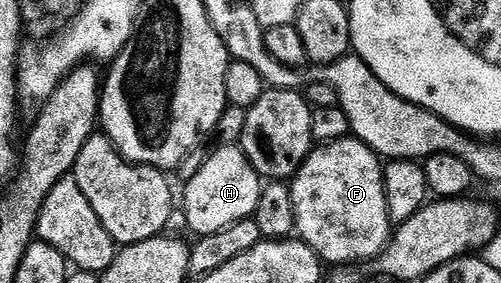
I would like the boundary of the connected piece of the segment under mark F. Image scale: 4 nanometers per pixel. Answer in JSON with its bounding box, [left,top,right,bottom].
[290,138,394,266]

